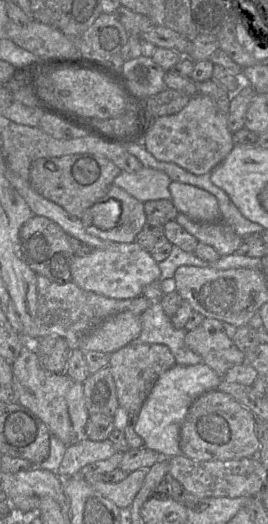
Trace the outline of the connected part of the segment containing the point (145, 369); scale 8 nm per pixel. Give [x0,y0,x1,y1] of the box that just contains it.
[109,344,176,414]

